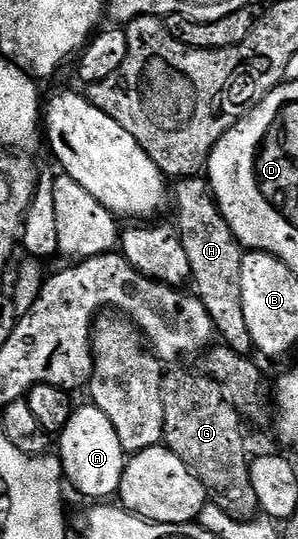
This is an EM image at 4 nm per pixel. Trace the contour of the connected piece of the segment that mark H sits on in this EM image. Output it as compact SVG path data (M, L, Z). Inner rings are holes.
M202 175L176 179L169 192L169 204L172 209L175 207L173 223L179 232L181 246L185 246L185 255L189 257L194 295L198 296L205 310L209 310L218 339L237 354L251 356L253 338L249 338L245 310L241 310L241 262L245 249L233 230L229 230L229 222L225 222L221 214L210 183Z

